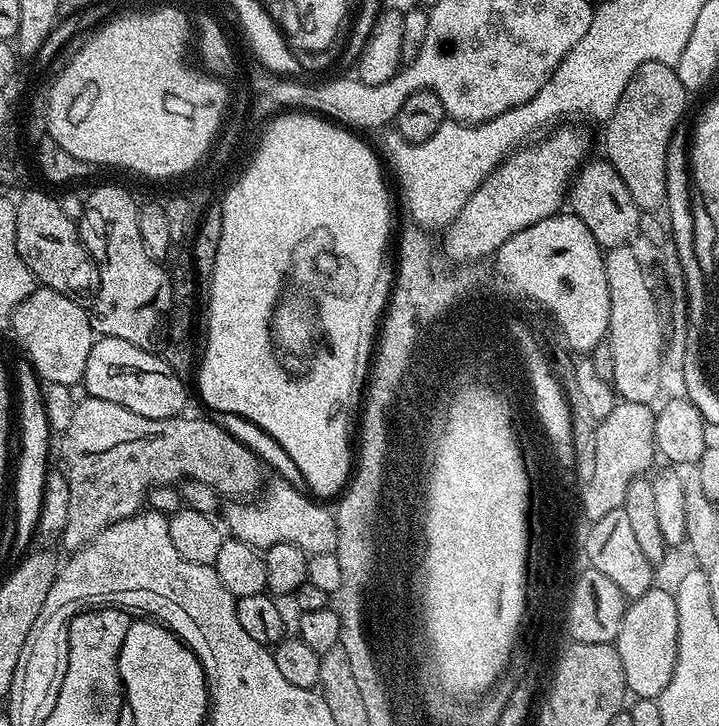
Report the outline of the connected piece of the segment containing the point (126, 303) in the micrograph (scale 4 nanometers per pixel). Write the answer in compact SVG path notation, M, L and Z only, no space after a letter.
M104 184L83 197L84 212L78 221L80 241L88 250L89 257L98 265L98 283L95 285L96 301L90 304L90 319L97 337L122 338L131 344L147 345L156 332L162 317L171 306L171 282L169 269L148 253L142 246L142 233L138 230L138 200L116 184Z

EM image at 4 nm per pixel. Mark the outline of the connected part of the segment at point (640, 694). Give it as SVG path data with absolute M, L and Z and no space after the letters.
M653 586L650 590L646 590L646 594L631 601L624 609L622 626L618 626L614 643L618 650L618 658L622 658L622 674L628 683L629 693L636 698L660 697L674 674L678 658L678 606L675 595L669 589L667 592L660 586Z

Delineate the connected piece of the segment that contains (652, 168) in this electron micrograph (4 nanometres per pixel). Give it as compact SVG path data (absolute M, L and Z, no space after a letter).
M660 61L646 62L630 78L614 114L603 125L604 152L609 164L618 170L630 198L641 213L660 212L666 204L666 154L675 127L685 119L689 89L682 86L675 67Z

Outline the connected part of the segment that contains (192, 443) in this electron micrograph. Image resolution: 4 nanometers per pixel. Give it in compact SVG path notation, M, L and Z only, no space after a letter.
M93 396L81 399L77 403L74 418L70 418L70 426L66 426L66 430L59 437L58 464L63 469L70 494L69 518L62 533L68 550L83 548L99 532L114 526L114 522L122 522L136 515L145 507L148 491L160 484L176 486L185 480L197 480L212 487L221 497L233 496L236 502L243 501L240 500L243 496L255 497L265 487L265 465L242 442L217 424L215 419L184 419L180 416L142 418L142 414L126 410L126 406L118 406L114 402L106 402Z

